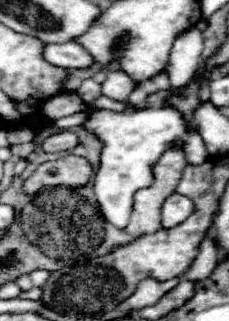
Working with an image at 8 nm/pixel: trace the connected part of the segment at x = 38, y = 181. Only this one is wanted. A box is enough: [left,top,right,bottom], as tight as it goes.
[23,155,93,195]

